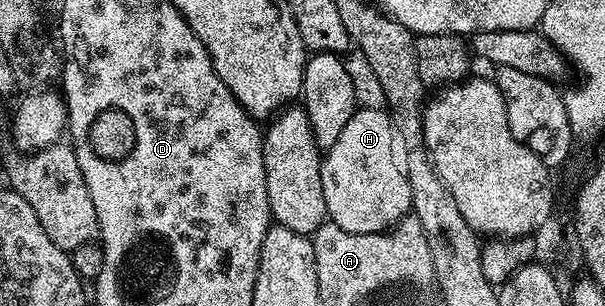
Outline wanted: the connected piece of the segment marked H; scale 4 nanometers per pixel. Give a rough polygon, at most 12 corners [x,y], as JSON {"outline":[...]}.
{"outline":[[357,109],[323,155],[327,217],[345,232],[411,211],[406,143]]}

